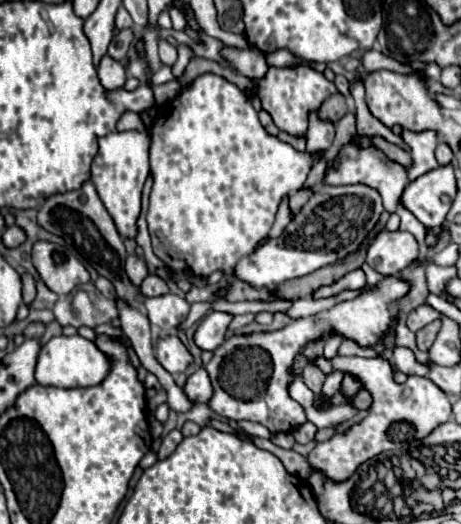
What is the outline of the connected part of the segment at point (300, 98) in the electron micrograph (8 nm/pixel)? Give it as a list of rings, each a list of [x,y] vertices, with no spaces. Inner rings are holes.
[[[297,65],[297,67],[269,67],[269,71],[263,75],[263,81],[257,81],[257,95],[261,99],[263,109],[271,115],[273,123],[293,135],[293,137],[305,137],[309,127],[309,113],[319,113],[323,101],[337,93],[337,87],[333,81],[329,81],[323,73],[315,71],[309,65]]]

